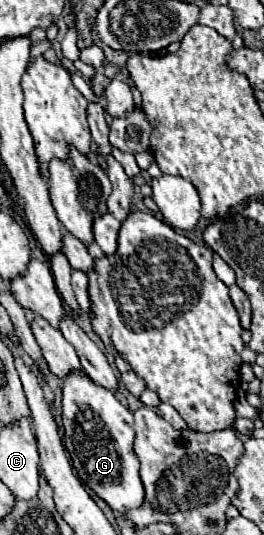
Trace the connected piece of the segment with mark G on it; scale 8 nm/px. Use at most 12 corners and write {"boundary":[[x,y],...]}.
{"boundary":[[84,371],[62,385],[64,445],[114,511],[140,507],[132,413]]}

